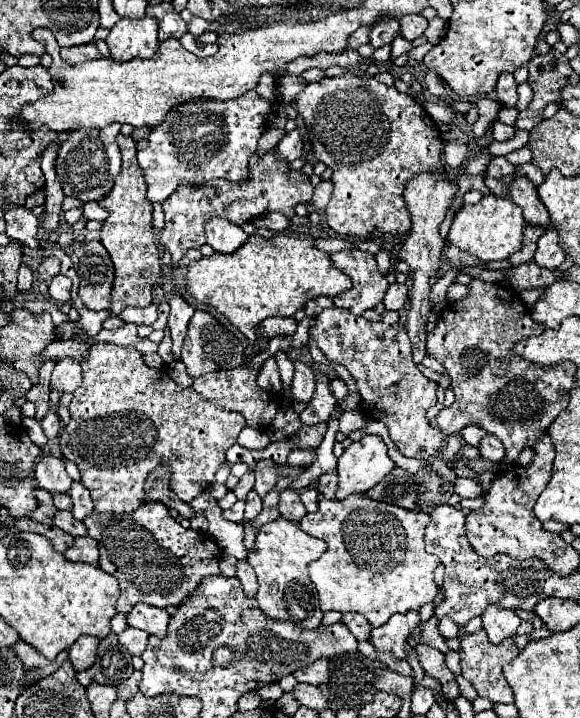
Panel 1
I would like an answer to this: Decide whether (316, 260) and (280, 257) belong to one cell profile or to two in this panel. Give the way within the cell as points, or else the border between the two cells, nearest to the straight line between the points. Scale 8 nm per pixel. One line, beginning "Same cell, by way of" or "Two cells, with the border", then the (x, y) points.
Same cell, by way of (297, 264)

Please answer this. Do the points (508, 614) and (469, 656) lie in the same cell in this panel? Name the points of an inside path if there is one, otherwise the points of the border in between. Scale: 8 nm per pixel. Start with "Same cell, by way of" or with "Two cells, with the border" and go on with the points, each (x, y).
Two cells, with the border (483, 628), (494, 645), (513, 638)

